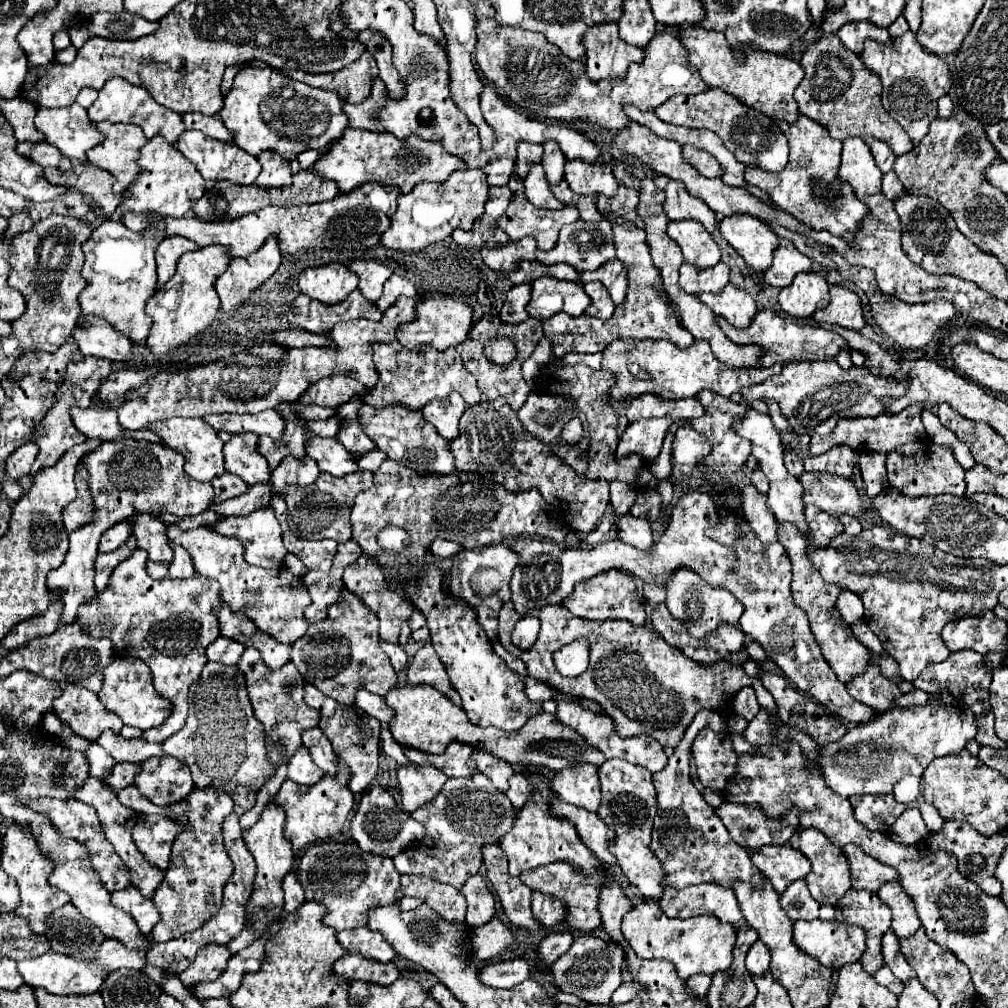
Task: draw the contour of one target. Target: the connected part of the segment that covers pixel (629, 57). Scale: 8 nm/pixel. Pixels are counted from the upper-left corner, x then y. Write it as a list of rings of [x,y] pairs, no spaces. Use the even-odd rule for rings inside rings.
[[[605,22],[591,28],[585,38],[587,76],[597,82],[605,78],[623,78],[631,62],[641,62],[643,52],[631,44],[625,44],[617,34],[617,24]]]

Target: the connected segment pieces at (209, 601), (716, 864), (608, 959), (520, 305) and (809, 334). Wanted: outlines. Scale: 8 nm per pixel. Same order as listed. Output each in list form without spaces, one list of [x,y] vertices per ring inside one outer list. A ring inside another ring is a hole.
[[[137,550],[129,560],[121,562],[113,570],[105,592],[95,596],[93,604],[81,608],[77,622],[85,624],[93,636],[111,638],[119,656],[141,658],[151,668],[157,694],[171,702],[171,716],[161,726],[143,732],[141,738],[161,744],[185,726],[189,686],[197,682],[207,662],[205,648],[219,638],[221,598],[217,584],[201,574],[189,580],[153,580],[145,572],[147,561],[147,552]],[[109,596],[113,596],[111,602]]]
[[[703,709],[697,713],[691,726],[687,728],[681,744],[675,748],[669,764],[653,774],[653,786],[657,790],[657,816],[653,826],[651,848],[657,858],[665,862],[665,872],[669,872],[669,884],[681,890],[691,884],[715,882],[723,888],[733,888],[733,882],[743,880],[749,884],[761,884],[763,876],[751,864],[749,854],[739,844],[729,840],[729,832],[723,822],[715,816],[713,808],[703,800],[689,778],[689,748],[695,736],[709,727],[716,733],[727,731],[724,719],[718,712]]]
[[[577,936],[571,948],[551,966],[553,986],[561,992],[569,994],[587,994],[587,1002],[591,1004],[611,1004],[611,994],[621,986],[621,968],[625,962],[625,954],[621,948],[609,940],[601,940],[597,936]]]
[[[525,284],[513,286],[513,288],[507,292],[507,300],[505,300],[503,308],[501,308],[499,320],[501,320],[503,324],[507,324],[511,312],[527,312],[525,306],[527,306],[527,302],[529,302],[529,296],[531,296],[531,286],[525,286]]]
[[[771,310],[757,312],[757,316],[753,318],[753,324],[747,330],[737,330],[729,322],[721,320],[719,316],[717,316],[717,322],[721,324],[725,334],[735,344],[759,344],[759,346],[767,348],[769,354],[761,360],[761,366],[771,366],[775,362],[779,362],[779,364],[801,362],[801,360],[809,360],[809,362],[815,362],[815,360],[835,360],[845,370],[849,370],[853,366],[853,362],[851,362],[851,348],[847,346],[845,338],[841,338],[837,332],[827,330],[827,328],[817,328],[817,326],[809,326],[809,324],[801,326],[801,324],[795,324],[795,322],[785,322],[783,318],[779,318]]]

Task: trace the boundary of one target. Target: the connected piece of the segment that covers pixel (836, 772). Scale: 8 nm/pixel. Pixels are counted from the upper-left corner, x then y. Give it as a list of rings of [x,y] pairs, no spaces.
[[[941,690],[937,694],[931,694],[929,702],[923,706],[893,708],[883,716],[877,716],[875,720],[857,724],[841,740],[827,744],[821,750],[813,744],[807,734],[793,730],[787,724],[781,724],[777,738],[771,738],[771,722],[765,710],[759,710],[759,714],[749,722],[743,736],[749,744],[757,746],[771,742],[779,744],[781,740],[797,740],[805,756],[821,764],[821,770],[825,772],[825,782],[839,796],[851,798],[857,794],[889,794],[893,790],[893,784],[905,774],[921,776],[921,772],[929,766],[933,758],[961,752],[965,744],[975,738],[975,732],[977,722],[967,704],[963,700],[957,700],[953,694],[949,696],[947,690]]]

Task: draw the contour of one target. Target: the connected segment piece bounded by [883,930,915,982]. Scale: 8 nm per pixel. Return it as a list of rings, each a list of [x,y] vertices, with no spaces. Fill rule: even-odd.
[[[893,930],[885,932],[883,936],[883,958],[885,958],[885,966],[891,968],[891,972],[901,980],[907,982],[911,978],[915,978],[913,968],[907,964],[901,948],[899,948],[899,940],[897,936],[893,936]]]

